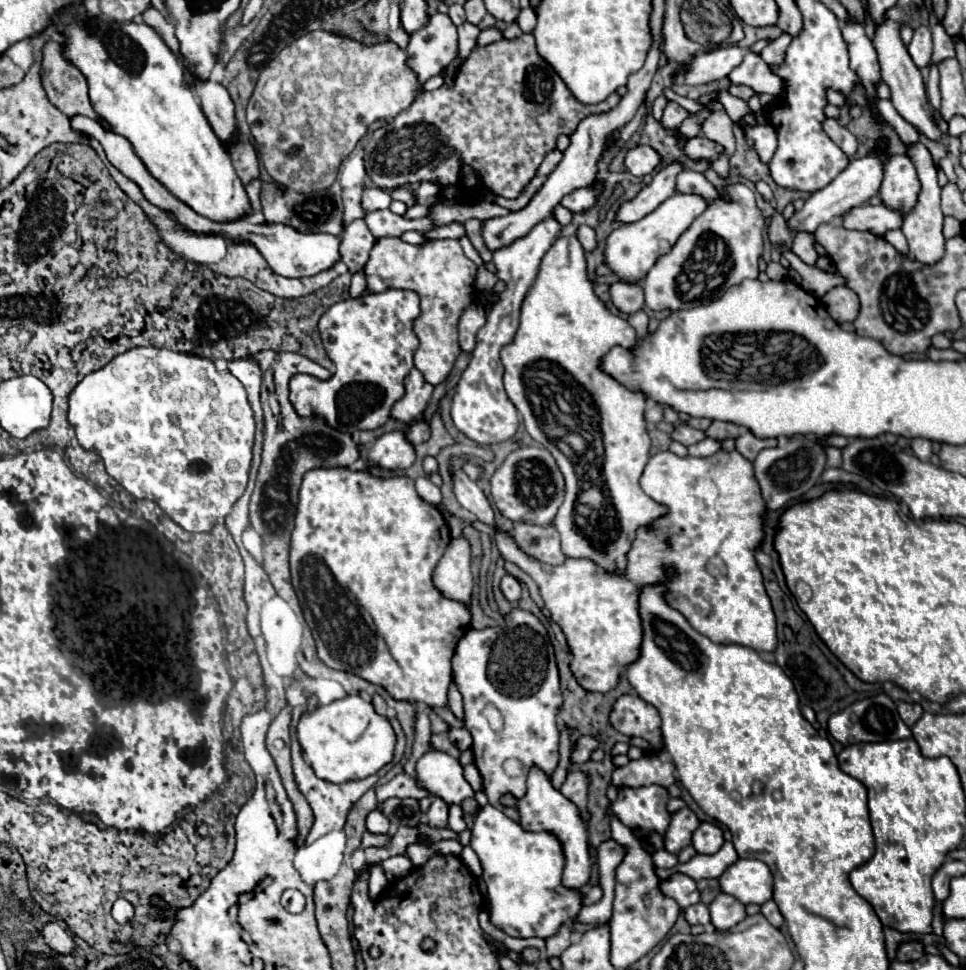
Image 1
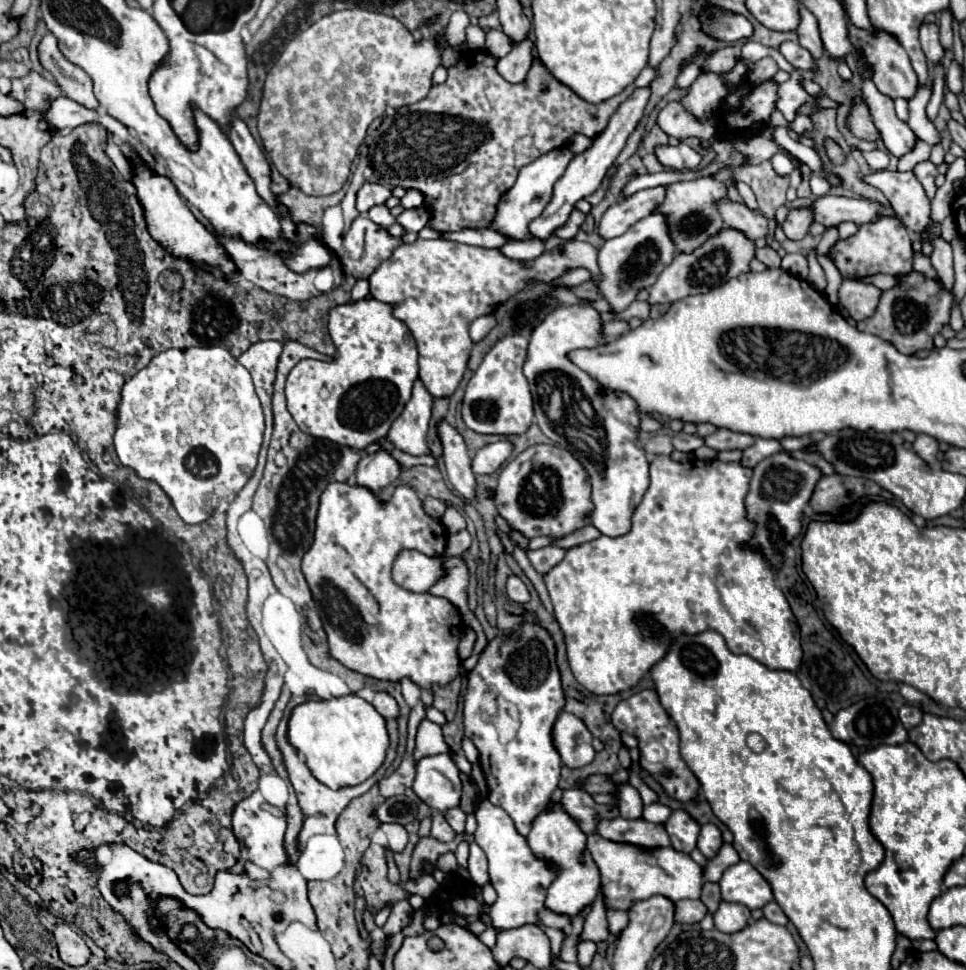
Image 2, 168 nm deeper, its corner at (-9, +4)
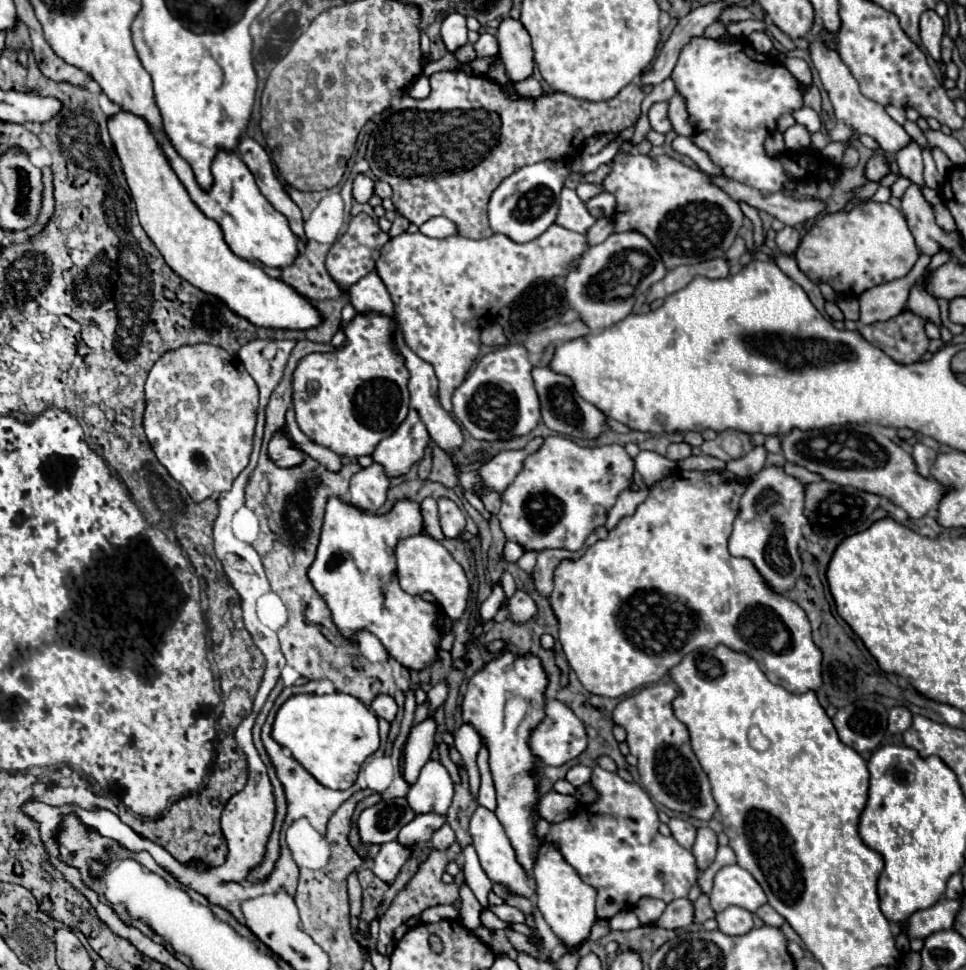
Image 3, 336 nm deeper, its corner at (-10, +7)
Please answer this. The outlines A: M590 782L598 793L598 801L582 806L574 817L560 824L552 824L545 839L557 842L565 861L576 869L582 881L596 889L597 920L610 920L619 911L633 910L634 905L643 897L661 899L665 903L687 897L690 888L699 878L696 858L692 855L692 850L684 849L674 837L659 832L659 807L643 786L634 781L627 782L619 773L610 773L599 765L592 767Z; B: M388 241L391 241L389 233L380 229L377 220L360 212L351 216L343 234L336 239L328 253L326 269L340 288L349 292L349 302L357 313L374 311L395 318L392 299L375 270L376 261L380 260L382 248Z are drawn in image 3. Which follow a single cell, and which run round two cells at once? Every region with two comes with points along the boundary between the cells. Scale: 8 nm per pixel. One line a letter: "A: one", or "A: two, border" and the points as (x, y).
A: one
B: two, border (374, 270), (362, 276), (347, 290)

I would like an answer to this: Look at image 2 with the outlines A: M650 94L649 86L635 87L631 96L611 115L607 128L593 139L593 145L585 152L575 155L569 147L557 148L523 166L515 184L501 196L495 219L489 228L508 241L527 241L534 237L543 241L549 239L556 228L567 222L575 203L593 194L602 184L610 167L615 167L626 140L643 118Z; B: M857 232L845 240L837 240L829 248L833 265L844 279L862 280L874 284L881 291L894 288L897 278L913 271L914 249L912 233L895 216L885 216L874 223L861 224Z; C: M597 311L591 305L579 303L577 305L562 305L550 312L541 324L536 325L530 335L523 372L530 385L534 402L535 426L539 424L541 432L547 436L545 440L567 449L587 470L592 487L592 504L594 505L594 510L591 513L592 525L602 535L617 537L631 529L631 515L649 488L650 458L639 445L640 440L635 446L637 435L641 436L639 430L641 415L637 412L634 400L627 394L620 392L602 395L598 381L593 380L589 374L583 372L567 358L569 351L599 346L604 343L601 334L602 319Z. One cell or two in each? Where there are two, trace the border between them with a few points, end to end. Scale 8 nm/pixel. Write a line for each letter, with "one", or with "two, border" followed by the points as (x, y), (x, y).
A: two, border (576, 155), (556, 180), (551, 199), (541, 214), (528, 225), (533, 237)
B: two, border (896, 278), (889, 274), (874, 273), (861, 279)
C: one

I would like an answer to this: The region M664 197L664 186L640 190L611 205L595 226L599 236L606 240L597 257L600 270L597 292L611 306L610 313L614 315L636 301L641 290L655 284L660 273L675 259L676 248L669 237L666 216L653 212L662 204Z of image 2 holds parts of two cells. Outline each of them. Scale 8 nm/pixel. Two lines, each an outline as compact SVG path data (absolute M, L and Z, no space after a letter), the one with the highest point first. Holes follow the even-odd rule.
M657 186L621 199L605 211L601 221L595 226L599 236L606 241L622 236L635 222L650 216L662 204L664 197L665 187Z
M654 213L635 222L622 236L603 243L597 257L600 278L596 283L597 292L611 306L610 313L616 315L636 301L639 292L655 284L657 277L675 259L676 248L667 230L667 219L663 214Z

